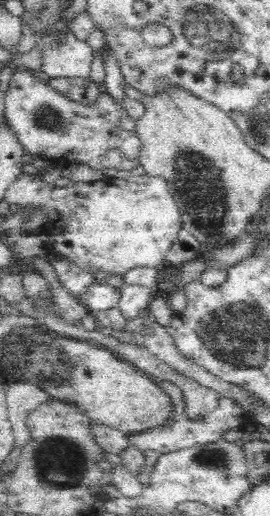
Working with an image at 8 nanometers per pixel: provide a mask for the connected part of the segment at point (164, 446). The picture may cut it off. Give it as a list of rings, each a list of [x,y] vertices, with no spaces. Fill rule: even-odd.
[[[159,381],[159,386],[167,395],[173,398],[176,414],[174,422],[170,426],[127,435],[128,441],[140,447],[144,453],[147,451],[155,451],[163,455],[185,447],[193,447],[197,444],[215,443],[219,441],[221,436],[224,436],[227,431],[231,431],[231,429],[243,429],[248,423],[254,423],[251,421],[250,415],[247,414],[247,412],[241,410],[239,406],[225,398],[220,398],[220,404],[216,410],[205,413],[205,415],[201,415],[199,418],[191,418],[186,411],[185,394],[180,387],[177,387],[177,385],[171,383],[171,381]]]

